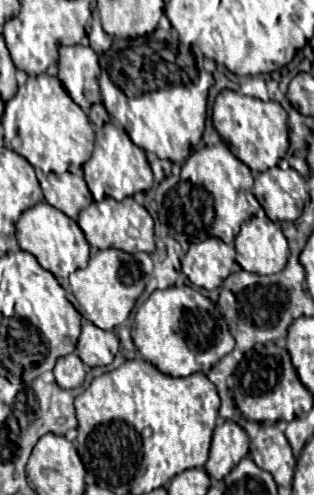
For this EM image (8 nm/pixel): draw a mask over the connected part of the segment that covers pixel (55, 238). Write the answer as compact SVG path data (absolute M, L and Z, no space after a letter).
M40 202L28 210L22 212L18 224L16 224L16 238L22 250L36 256L40 266L56 276L62 288L68 290L70 272L83 269L87 266L90 257L90 245L84 233L77 224L77 219L72 220L60 210L52 208L46 202Z

